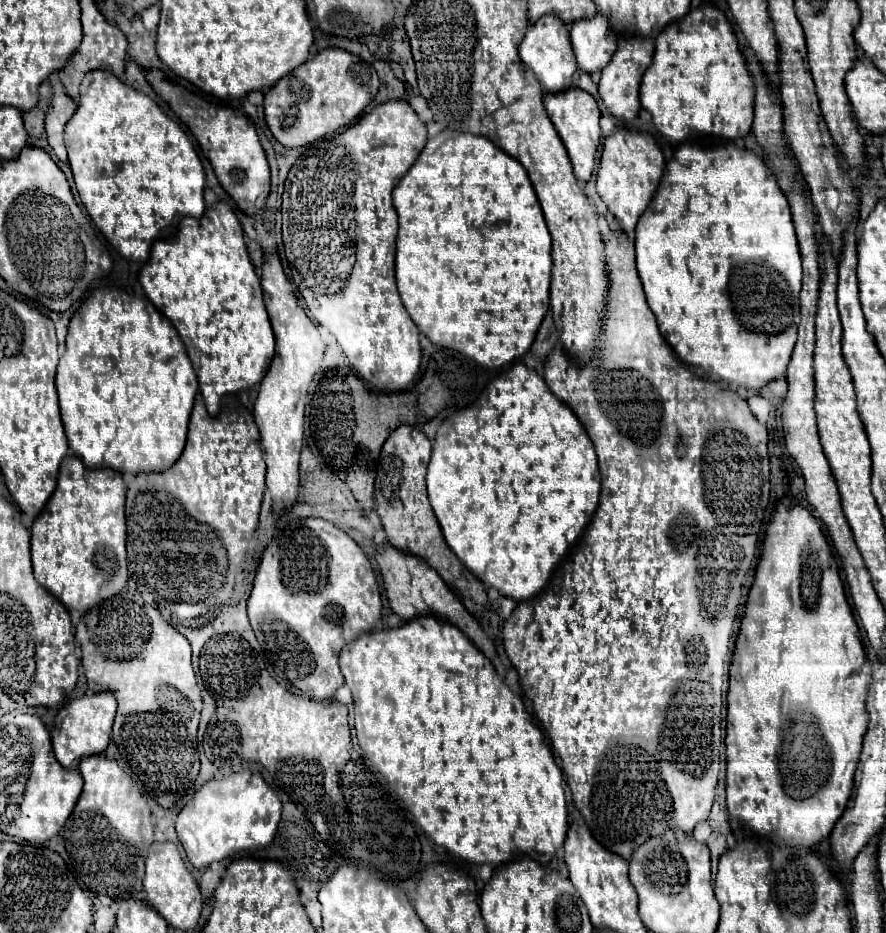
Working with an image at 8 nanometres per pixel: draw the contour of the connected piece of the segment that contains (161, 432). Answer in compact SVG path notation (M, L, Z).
M97 287L69 321L67 349L59 359L55 383L69 447L87 467L109 465L121 473L165 471L181 455L197 393L197 375L173 323L147 297L135 297L115 287Z

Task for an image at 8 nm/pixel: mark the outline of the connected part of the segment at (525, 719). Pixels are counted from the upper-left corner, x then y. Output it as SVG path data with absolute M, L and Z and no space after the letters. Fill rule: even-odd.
M421 615L407 621L401 627L393 627L385 631L371 631L369 635L359 635L357 639L353 639L341 649L339 665L341 665L345 683L349 685L353 693L355 731L357 731L359 747L363 749L365 759L383 773L390 788L395 789L395 794L403 799L415 824L427 833L427 837L431 837L437 845L445 847L449 853L461 859L473 861L477 865L491 863L493 867L499 867L517 853L525 853L541 865L547 865L551 861L551 857L563 845L565 835L567 835L567 803L565 803L565 791L563 791L563 775L559 767L555 765L551 749L545 743L543 731L535 725L531 713L525 709L523 697L513 693L507 687L503 677L499 677L499 673L495 671L493 663L483 653L479 653L479 649L473 643L469 643L469 637L465 633L461 633L455 625L449 625L435 615L433 617Z

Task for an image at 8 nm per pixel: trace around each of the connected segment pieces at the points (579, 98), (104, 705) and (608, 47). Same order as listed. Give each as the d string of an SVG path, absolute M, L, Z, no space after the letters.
M569 87L567 91L559 93L545 93L545 109L549 113L549 119L553 121L557 133L563 139L563 145L569 153L569 159L575 169L575 177L581 181L589 181L595 165L595 153L597 145L601 141L601 129L599 129L599 105L597 101L579 87Z
M109 691L89 693L89 695L83 695L79 699L69 701L67 705L63 705L59 711L59 717L57 717L57 725L51 733L53 751L55 751L57 761L67 769L75 769L83 757L103 753L109 745L115 709L117 709L117 699Z
M597 13L591 19L579 19L579 23L571 25L571 43L573 43L573 51L577 57L579 69L593 73L597 69L603 69L611 61L611 55L617 49L617 35L609 27L609 21L601 13Z

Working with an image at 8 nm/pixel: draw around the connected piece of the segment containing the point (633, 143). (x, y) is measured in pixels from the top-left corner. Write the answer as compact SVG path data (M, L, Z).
M615 127L603 141L603 153L597 169L597 193L615 215L619 225L627 235L633 235L639 215L647 209L655 187L663 175L663 153L653 135L629 127Z

